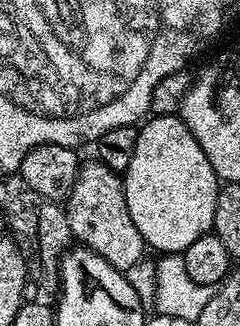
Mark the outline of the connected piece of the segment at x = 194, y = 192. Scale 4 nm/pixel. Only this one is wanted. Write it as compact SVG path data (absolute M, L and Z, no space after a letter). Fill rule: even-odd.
M156 114L139 126L133 161L122 179L129 216L150 249L177 254L212 229L221 182L193 132L175 114Z

